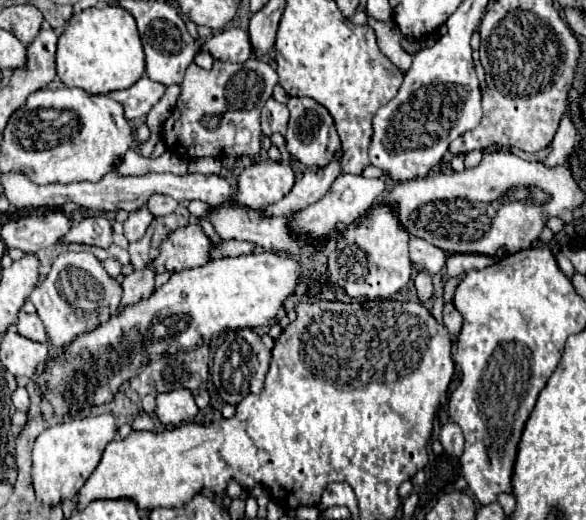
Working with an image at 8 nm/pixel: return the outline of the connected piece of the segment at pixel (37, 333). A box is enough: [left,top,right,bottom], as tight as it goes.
[16,315,48,343]

